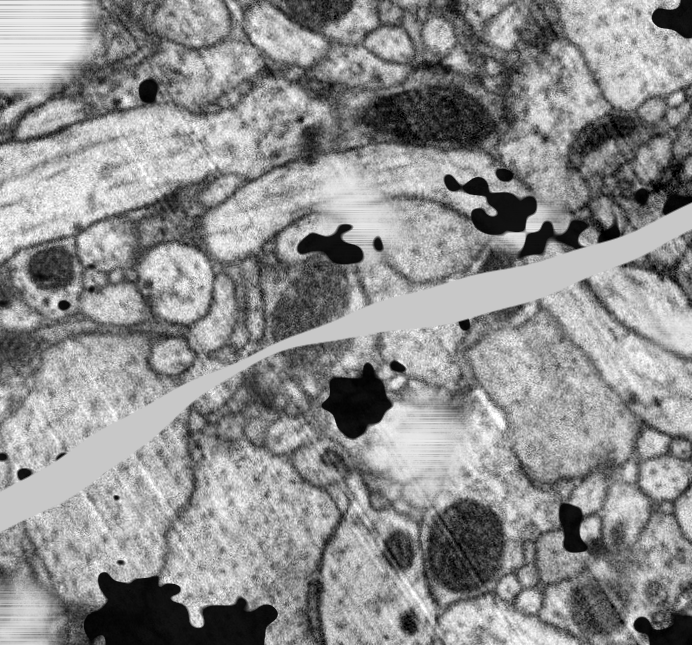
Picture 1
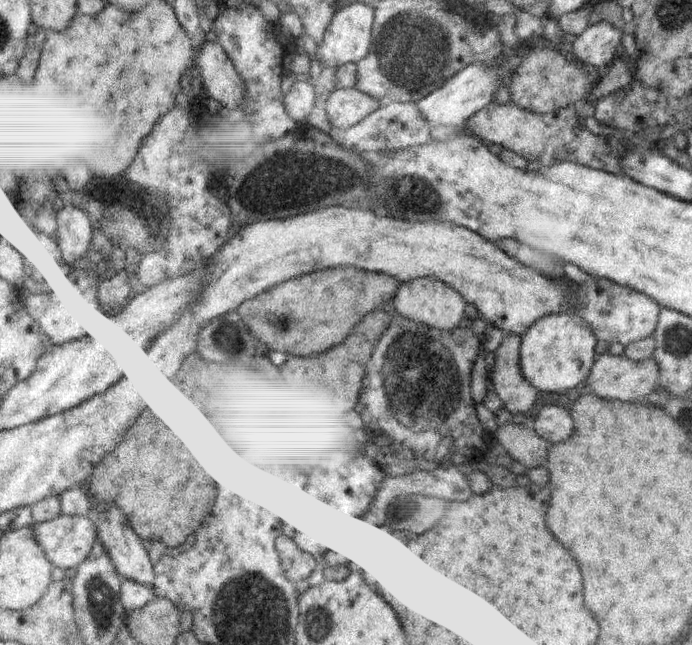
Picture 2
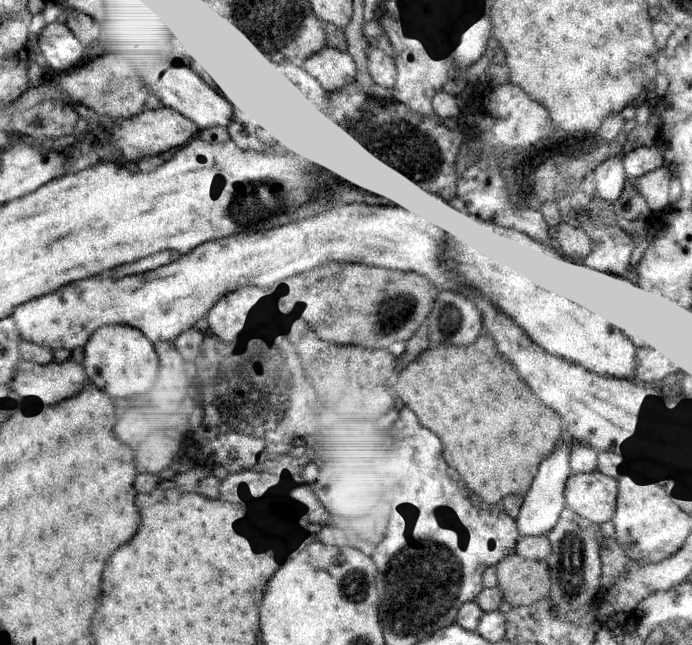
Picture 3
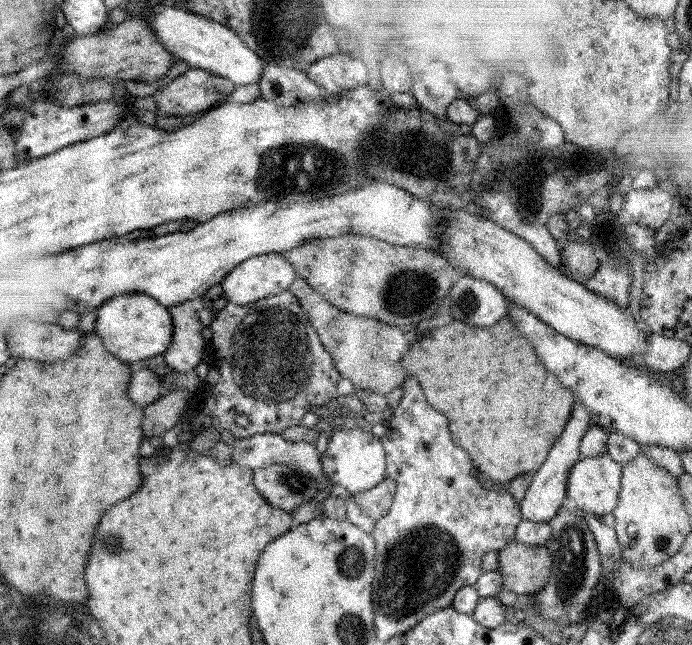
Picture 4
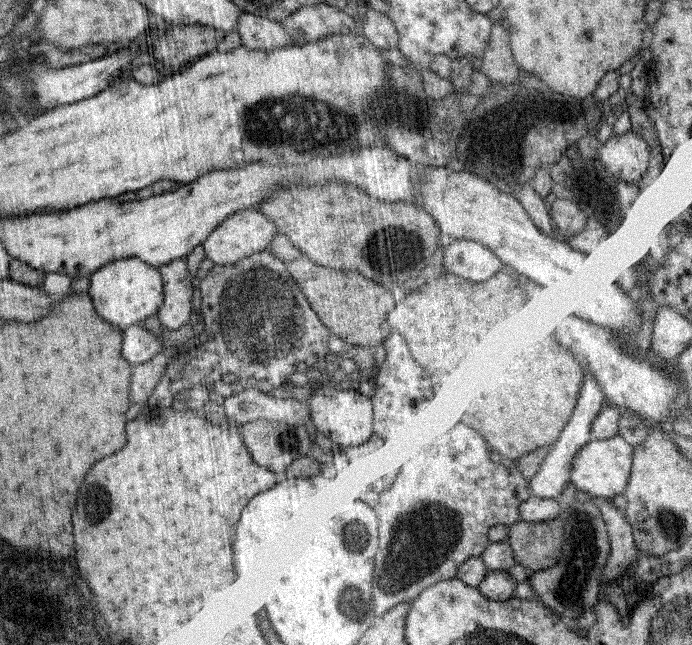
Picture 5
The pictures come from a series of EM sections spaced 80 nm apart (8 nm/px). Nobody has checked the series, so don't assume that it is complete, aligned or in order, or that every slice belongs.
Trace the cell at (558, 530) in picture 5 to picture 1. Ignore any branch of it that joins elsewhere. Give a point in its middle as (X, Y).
(561, 555)

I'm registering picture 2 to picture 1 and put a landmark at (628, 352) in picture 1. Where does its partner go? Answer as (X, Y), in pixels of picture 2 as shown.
(96, 417)

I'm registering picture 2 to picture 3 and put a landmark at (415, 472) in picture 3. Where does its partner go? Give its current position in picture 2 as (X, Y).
(245, 508)

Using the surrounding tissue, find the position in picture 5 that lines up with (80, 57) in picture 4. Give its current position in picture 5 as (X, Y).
(67, 17)

